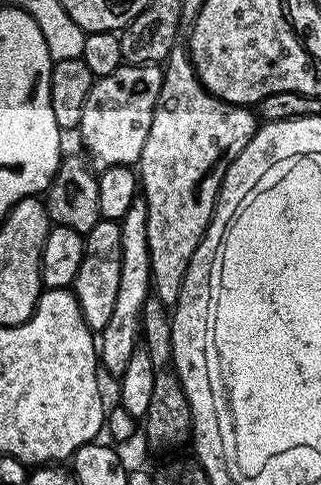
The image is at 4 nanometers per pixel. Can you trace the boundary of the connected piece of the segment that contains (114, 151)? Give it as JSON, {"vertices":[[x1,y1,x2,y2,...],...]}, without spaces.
{"vertices":[[123,63,118,70,114,70,114,74,101,76,93,83,78,129,80,140,84,143,83,151,93,169,139,165,142,146,146,146,146,134,150,134,150,122,163,77,160,64]]}

